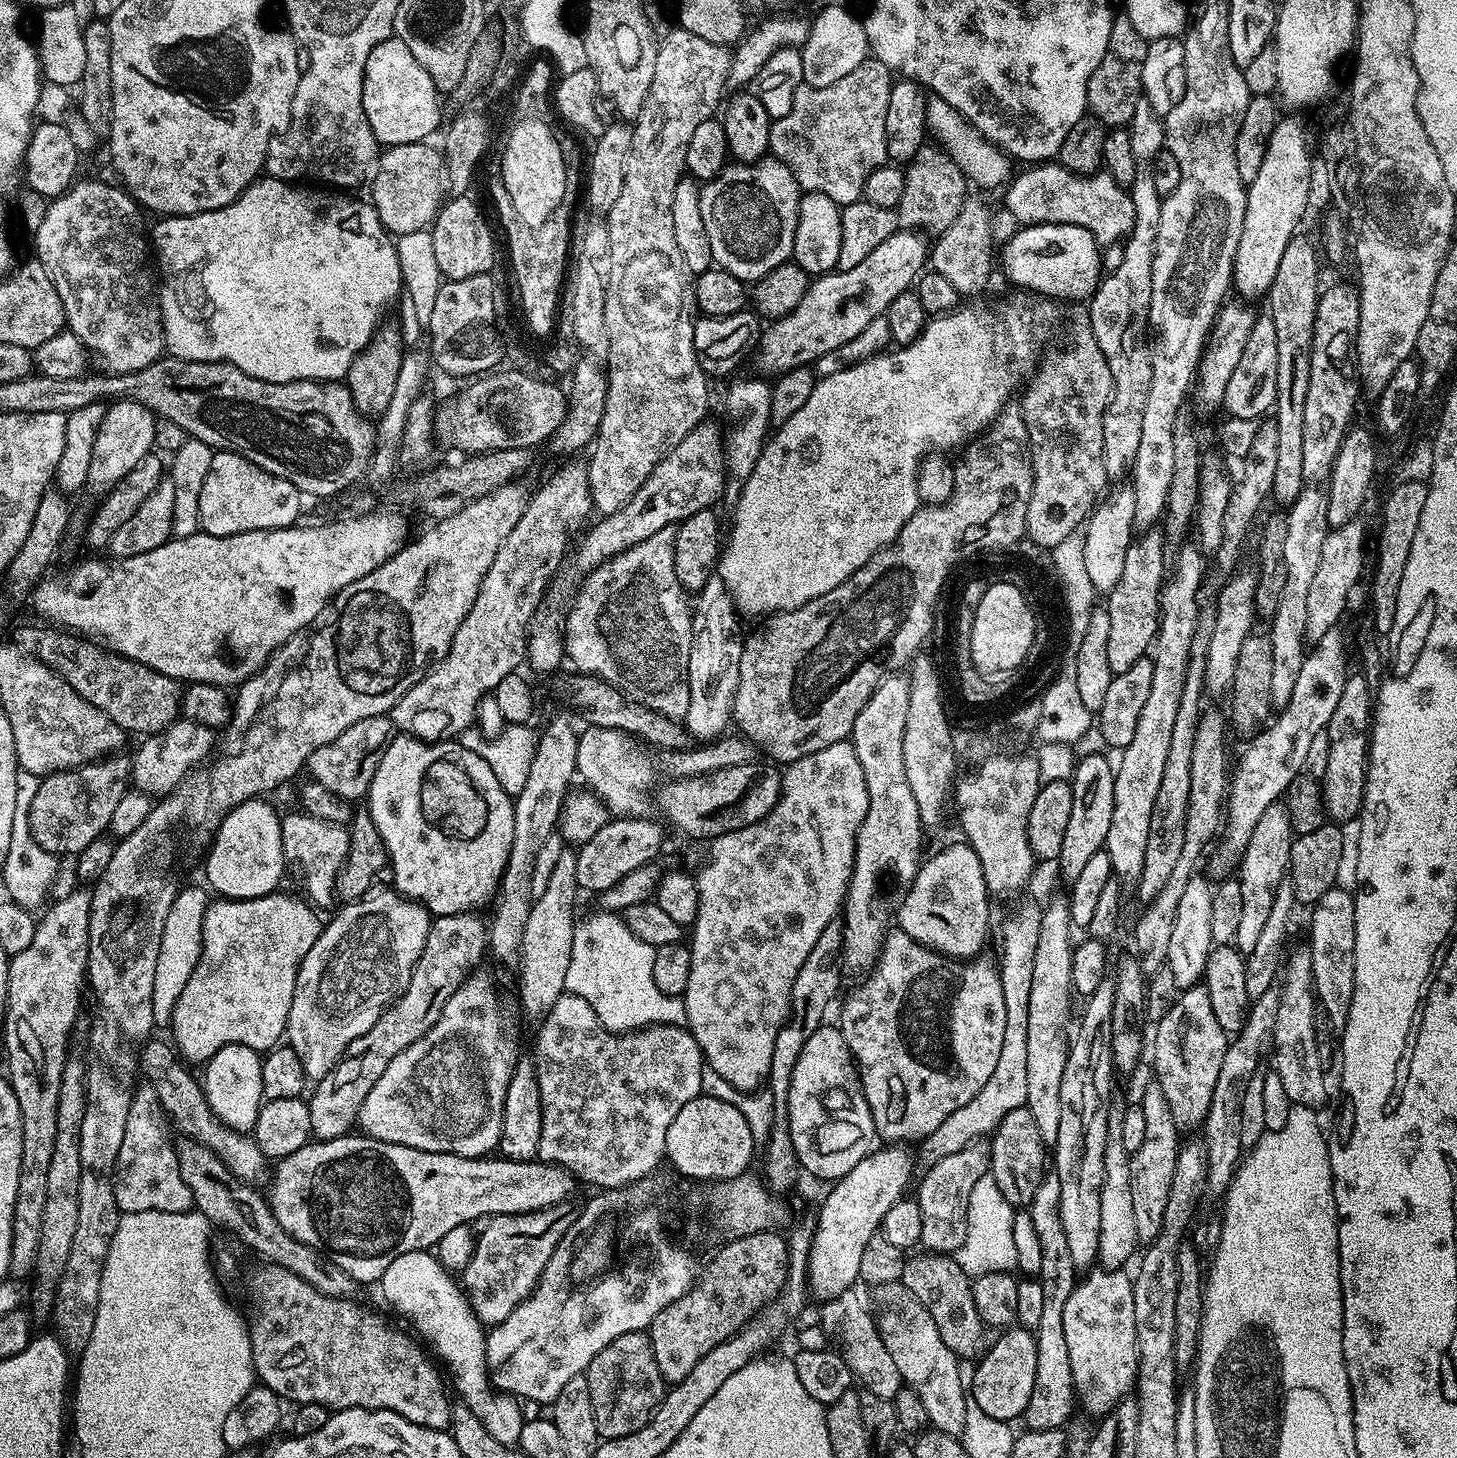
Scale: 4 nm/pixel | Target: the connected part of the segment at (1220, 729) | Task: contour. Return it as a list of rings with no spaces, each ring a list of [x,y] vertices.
[[[1203,711],[1196,723],[1194,734],[1194,754],[1190,754],[1190,796],[1186,810],[1185,838],[1182,846],[1182,856],[1170,874],[1170,882],[1162,886],[1162,890],[1154,899],[1147,901],[1144,913],[1136,924],[1136,944],[1140,947],[1145,973],[1152,974],[1165,967],[1170,944],[1170,930],[1173,929],[1174,914],[1182,890],[1186,886],[1189,876],[1193,875],[1196,859],[1200,856],[1203,844],[1211,845],[1218,829],[1222,824],[1222,811],[1225,809],[1226,791],[1230,778],[1230,764],[1224,754],[1224,728],[1226,732],[1226,716],[1220,712]]]

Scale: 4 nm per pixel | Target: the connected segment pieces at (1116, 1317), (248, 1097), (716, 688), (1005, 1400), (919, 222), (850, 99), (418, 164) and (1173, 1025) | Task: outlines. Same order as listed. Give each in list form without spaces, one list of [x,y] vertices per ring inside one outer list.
[[[1103,1266],[1093,1267],[1084,1274],[1089,1276],[1081,1275],[1077,1279],[1070,1298],[1066,1298],[1066,1310],[1062,1310],[1066,1350],[1070,1353],[1070,1370],[1076,1383],[1078,1404],[1095,1418],[1107,1416],[1133,1391],[1136,1382],[1134,1294],[1132,1276],[1126,1273]]]
[[[231,1044],[222,1046],[203,1065],[202,1083],[208,1105],[221,1124],[230,1126],[236,1132],[251,1133],[264,1100],[262,1094],[262,1056],[250,1046]]]
[[[719,575],[709,578],[695,597],[692,609],[692,645],[688,663],[690,710],[686,710],[682,721],[687,735],[691,739],[693,736],[696,742],[711,742],[729,731],[732,702],[738,686],[738,666],[742,662],[746,639],[745,633],[740,633],[740,620],[741,613],[736,611],[736,603]]]
[[[1013,1326],[1006,1329],[986,1352],[987,1348],[979,1357],[980,1365],[972,1380],[970,1376],[971,1403],[995,1420],[1019,1421],[1030,1402],[1030,1390],[1034,1390],[1034,1370],[1038,1366],[1035,1335],[1027,1328]]]
[[[932,142],[925,143],[924,147],[918,150],[918,154],[914,154],[914,158],[907,161],[904,177],[906,186],[902,190],[898,220],[908,230],[923,230],[925,233],[932,232],[931,234],[941,233],[954,218],[958,217],[958,212],[962,210],[970,196],[968,177],[952,161],[952,155]]]
[[[869,58],[853,73],[831,86],[810,87],[803,84],[795,91],[789,113],[773,121],[769,149],[791,170],[801,191],[824,193],[841,206],[853,204],[863,197],[866,178],[878,165],[887,163],[888,160],[886,111],[893,83],[894,74],[886,64]]]
[[[428,142],[394,144],[379,153],[378,167],[371,177],[370,202],[376,207],[382,226],[390,234],[402,236],[427,229],[445,199],[448,171],[444,154],[439,147],[431,148],[430,145]]]
[[[1203,983],[1192,988],[1183,989],[1180,997],[1172,1004],[1172,1009],[1156,1024],[1156,1037],[1150,1040],[1150,1056],[1152,1052],[1152,1068],[1156,1071],[1155,1083],[1159,1084],[1166,1102],[1170,1106],[1170,1114],[1174,1114],[1174,1122],[1180,1130],[1199,1125],[1210,1110],[1210,1098],[1214,1098],[1214,1082],[1218,1082],[1218,1070],[1222,1067],[1222,1058],[1226,1058],[1226,1050],[1230,1043],[1229,1033],[1218,1026],[1218,1018],[1214,1018],[1214,1006],[1210,1006],[1210,994]]]

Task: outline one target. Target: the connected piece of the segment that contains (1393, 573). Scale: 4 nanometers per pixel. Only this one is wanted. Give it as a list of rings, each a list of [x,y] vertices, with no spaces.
[[[1401,479],[1384,500],[1384,513],[1380,516],[1380,541],[1376,544],[1376,573],[1372,576],[1372,610],[1370,616],[1380,634],[1391,633],[1394,614],[1398,606],[1398,586],[1402,586],[1402,574],[1406,570],[1406,558],[1410,558],[1410,546],[1422,518],[1422,506],[1426,506],[1427,483]]]

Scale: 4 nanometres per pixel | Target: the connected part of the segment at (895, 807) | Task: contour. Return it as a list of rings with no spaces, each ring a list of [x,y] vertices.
[[[889,674],[870,694],[866,706],[858,710],[850,742],[858,754],[868,791],[868,813],[856,835],[856,857],[852,863],[852,877],[842,905],[844,947],[842,964],[845,969],[859,974],[872,971],[880,948],[890,931],[888,919],[894,916],[894,900],[884,896],[880,879],[889,872],[901,886],[912,883],[920,869],[920,839],[926,836],[920,826],[918,802],[906,782],[906,762],[902,758],[902,738],[906,730],[906,709],[910,706],[908,676]]]

